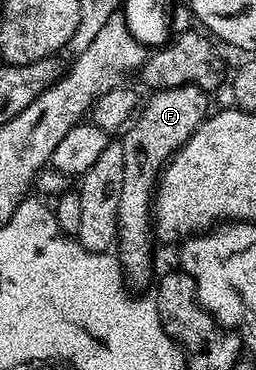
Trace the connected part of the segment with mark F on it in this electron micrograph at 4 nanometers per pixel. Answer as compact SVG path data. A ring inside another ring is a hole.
M195 83L182 87L163 87L152 92L149 100L144 100L135 118L124 128L119 142L123 149L123 193L119 197L117 214L117 237L115 254L126 280L141 287L153 275L153 197L157 181L165 170L173 154L180 149L199 129L199 125L210 114L206 88Z

